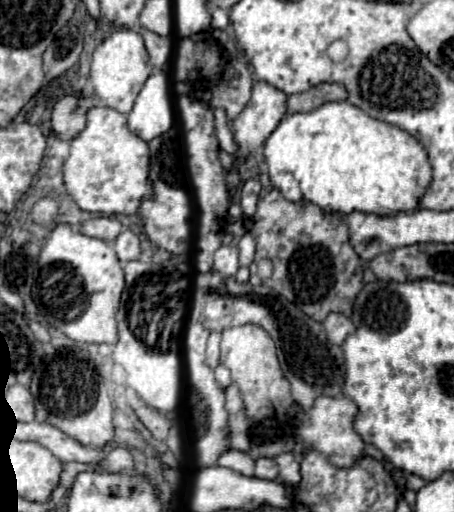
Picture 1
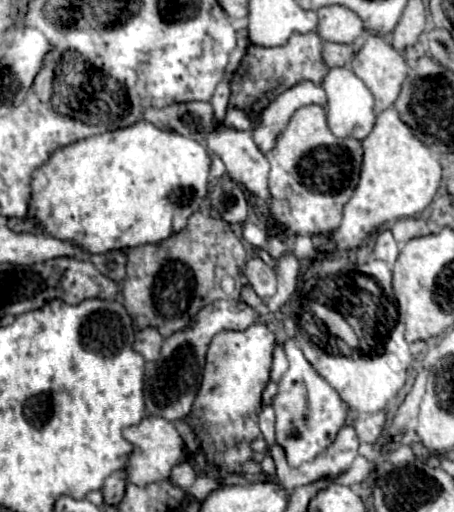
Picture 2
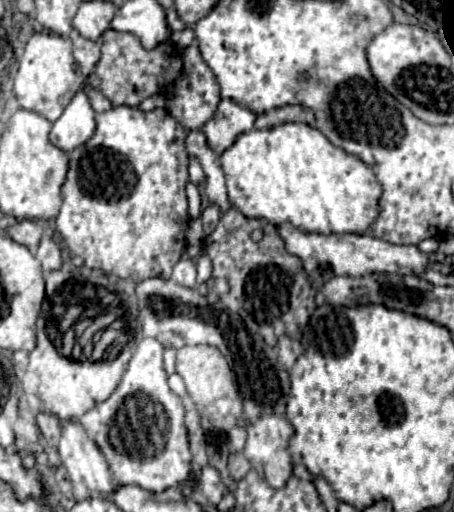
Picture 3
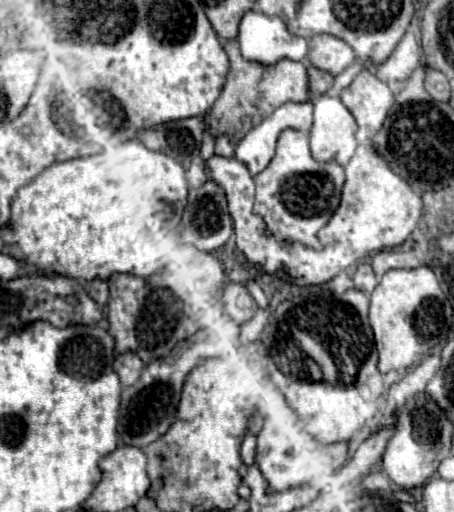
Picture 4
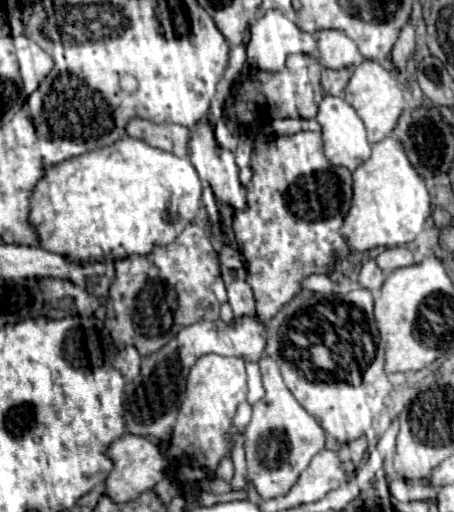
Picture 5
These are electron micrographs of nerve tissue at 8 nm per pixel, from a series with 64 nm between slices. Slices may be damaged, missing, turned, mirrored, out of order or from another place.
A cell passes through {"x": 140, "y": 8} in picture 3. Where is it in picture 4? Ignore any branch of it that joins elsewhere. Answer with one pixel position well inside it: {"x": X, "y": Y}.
{"x": 264, "y": 40}

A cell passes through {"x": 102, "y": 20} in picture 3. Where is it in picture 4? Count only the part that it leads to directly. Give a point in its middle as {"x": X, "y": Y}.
{"x": 328, "y": 53}

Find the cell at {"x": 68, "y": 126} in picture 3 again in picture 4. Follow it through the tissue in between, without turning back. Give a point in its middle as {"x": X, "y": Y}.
{"x": 332, "y": 138}

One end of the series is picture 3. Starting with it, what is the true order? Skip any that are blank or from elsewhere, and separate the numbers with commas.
3, 1, 5, 2, 4

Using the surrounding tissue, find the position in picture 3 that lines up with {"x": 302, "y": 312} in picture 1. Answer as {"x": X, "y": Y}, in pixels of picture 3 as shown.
{"x": 257, "y": 335}

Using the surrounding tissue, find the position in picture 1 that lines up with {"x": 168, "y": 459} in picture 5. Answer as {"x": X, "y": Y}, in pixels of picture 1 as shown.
{"x": 302, "y": 426}

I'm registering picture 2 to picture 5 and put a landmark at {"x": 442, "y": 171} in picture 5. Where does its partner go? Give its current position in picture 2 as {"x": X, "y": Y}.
{"x": 453, "y": 137}

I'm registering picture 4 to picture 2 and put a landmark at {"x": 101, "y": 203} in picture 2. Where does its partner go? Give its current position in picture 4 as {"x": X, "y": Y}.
{"x": 91, "y": 225}

